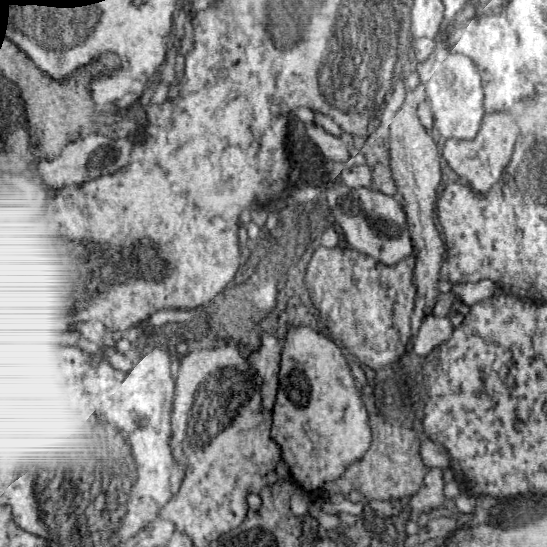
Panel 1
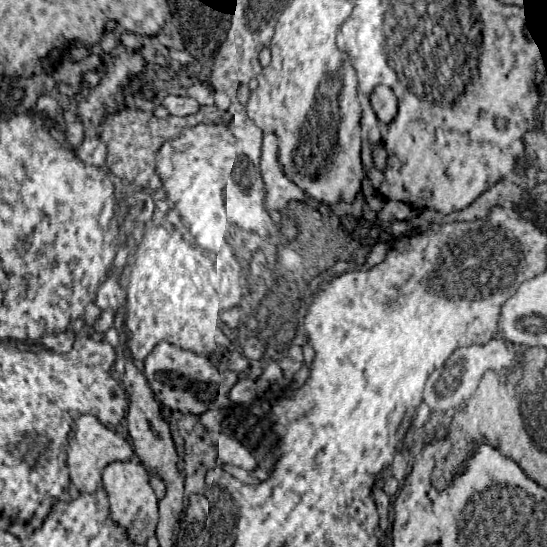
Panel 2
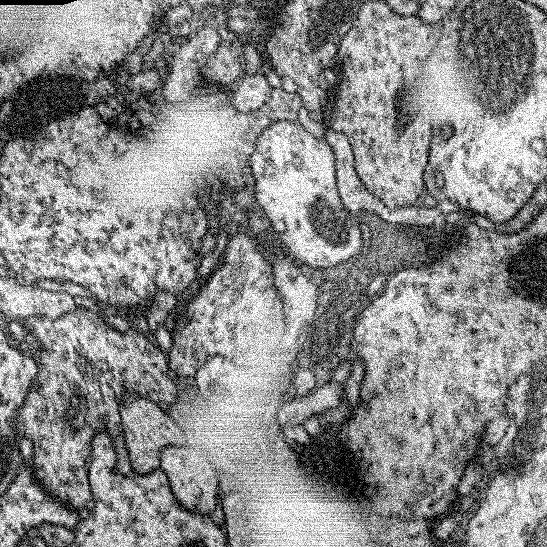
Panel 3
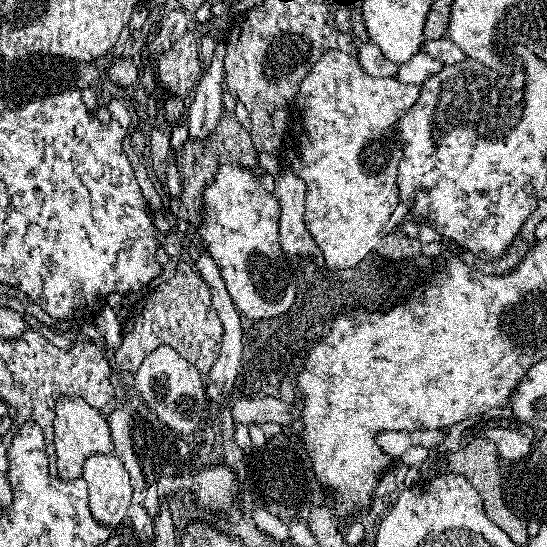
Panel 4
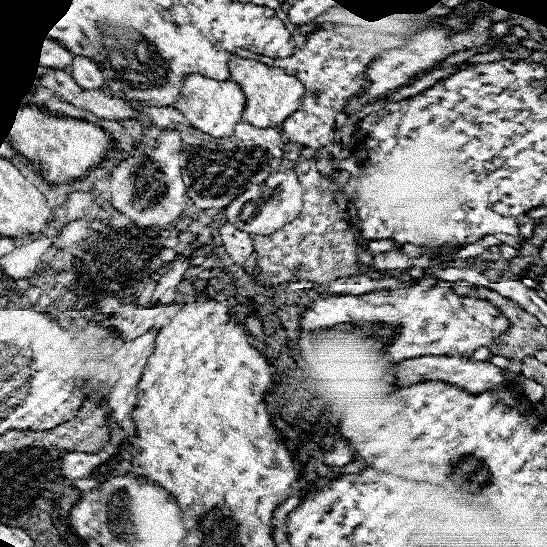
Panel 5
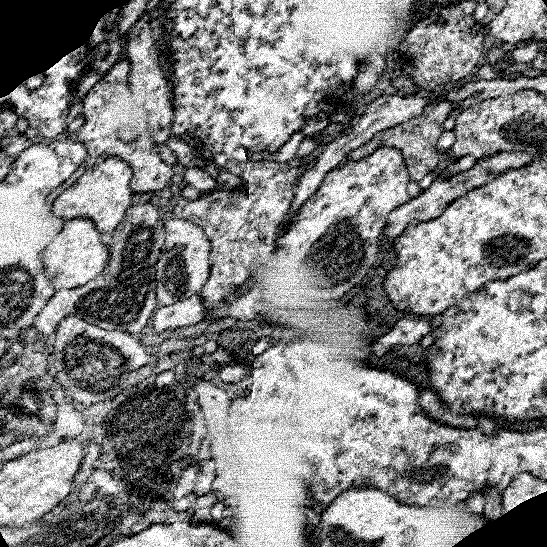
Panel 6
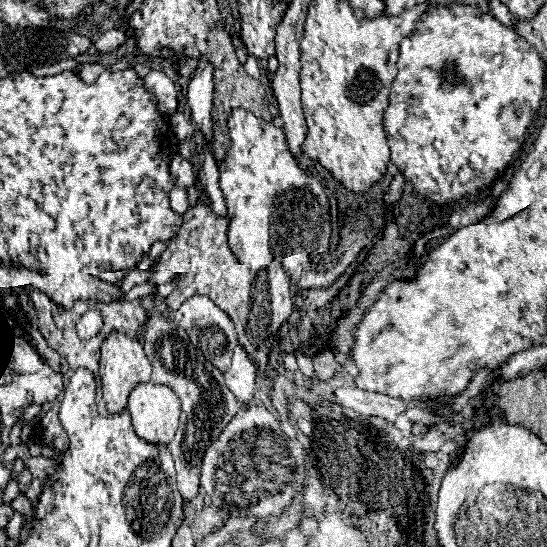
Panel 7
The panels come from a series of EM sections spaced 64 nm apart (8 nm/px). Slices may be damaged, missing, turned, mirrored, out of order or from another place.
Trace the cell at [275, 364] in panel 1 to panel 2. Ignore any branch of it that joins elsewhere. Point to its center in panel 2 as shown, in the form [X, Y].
[280, 188]

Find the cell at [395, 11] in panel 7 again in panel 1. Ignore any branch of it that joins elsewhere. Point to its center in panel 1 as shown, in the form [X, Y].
[156, 533]

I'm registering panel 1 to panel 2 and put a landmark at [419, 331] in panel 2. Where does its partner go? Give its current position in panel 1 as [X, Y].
[123, 219]

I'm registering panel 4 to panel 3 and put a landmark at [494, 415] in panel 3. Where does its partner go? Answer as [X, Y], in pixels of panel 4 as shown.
[411, 448]

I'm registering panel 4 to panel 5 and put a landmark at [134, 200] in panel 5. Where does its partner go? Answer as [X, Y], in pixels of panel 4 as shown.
[235, 504]

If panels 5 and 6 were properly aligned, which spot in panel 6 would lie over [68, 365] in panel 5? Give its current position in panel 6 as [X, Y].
[189, 536]

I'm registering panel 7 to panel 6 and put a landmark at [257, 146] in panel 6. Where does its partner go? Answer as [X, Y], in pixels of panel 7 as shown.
[156, 232]

